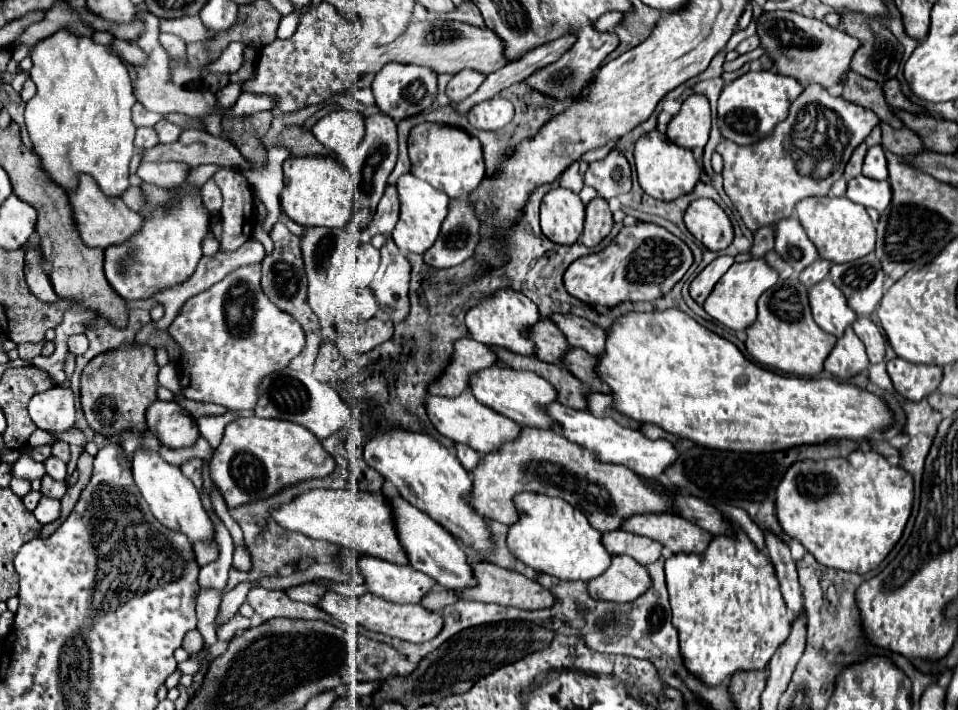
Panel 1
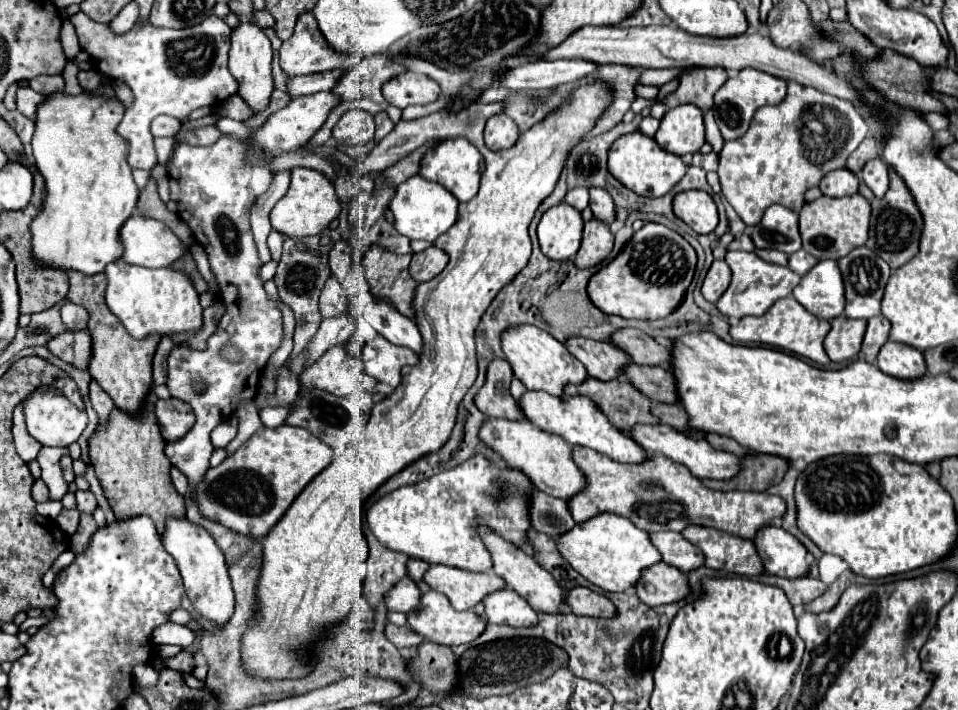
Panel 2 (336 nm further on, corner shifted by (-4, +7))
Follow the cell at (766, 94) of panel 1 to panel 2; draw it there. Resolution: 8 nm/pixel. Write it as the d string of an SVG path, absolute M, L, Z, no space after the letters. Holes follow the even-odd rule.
M745 68L741 72L731 74L729 80L717 90L715 106L713 106L713 116L715 116L715 122L717 122L723 138L725 140L741 138L747 132L755 110L765 104L779 104L785 98L785 92L787 92L787 82L781 78L775 78L767 72L761 72L755 68Z

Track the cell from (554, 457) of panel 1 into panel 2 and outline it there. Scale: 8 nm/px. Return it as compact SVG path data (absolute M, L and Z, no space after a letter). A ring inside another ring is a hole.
M575 446L573 458L587 476L587 488L567 502L577 524L587 522L587 518L593 518L595 514L613 512L629 518L635 526L647 532L683 532L687 526L707 526L753 540L763 526L781 520L787 510L781 496L767 492L709 490L683 464L675 464L661 454L653 454L643 464L621 464L595 450Z

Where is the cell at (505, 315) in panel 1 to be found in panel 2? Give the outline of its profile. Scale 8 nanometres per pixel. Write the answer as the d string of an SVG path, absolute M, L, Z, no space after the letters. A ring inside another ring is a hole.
M513 326L501 336L505 360L511 364L515 378L519 378L527 390L543 390L553 396L561 396L567 384L581 384L589 376L583 364L569 354L569 350L555 340L549 332L537 326Z

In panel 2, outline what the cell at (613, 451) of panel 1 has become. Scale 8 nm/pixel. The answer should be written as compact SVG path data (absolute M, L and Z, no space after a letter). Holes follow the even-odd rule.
M641 424L641 426L635 426L631 430L631 438L635 438L635 442L639 442L639 446L643 446L649 454L657 452L657 454L667 456L673 462L685 464L697 478L731 480L731 478L735 478L735 474L741 468L741 462L739 462L739 458L735 454L723 452L723 450L715 450L707 440L695 440L695 438L691 438L691 436L687 436L687 434L671 428L671 426Z

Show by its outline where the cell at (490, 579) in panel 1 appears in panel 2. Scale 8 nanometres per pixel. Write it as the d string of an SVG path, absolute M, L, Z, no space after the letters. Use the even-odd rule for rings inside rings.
M577 586L567 592L567 606L573 608L573 614L577 614L577 616L615 618L613 602L607 596L597 594L583 586Z

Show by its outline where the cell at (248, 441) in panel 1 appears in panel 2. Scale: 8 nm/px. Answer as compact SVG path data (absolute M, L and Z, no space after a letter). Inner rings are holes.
M287 424L279 428L263 426L217 468L207 470L203 486L191 490L191 500L205 518L241 536L263 538L285 514L297 494L331 464L331 458L333 450L303 428Z

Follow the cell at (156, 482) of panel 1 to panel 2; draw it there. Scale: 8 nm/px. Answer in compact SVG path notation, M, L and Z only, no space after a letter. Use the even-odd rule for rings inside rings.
M171 518L167 520L167 528L163 534L163 546L175 558L175 564L185 584L185 594L193 602L199 616L203 616L207 622L217 626L217 630L221 630L233 614L233 590L225 558L213 538L207 534L207 530L191 524L189 520Z

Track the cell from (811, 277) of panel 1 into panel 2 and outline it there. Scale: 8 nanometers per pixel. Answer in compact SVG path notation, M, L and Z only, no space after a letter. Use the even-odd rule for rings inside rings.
M797 250L795 254L789 256L789 268L791 268L793 272L797 272L799 276L807 274L815 264L817 264L817 258L811 256L811 254L807 254L805 250Z

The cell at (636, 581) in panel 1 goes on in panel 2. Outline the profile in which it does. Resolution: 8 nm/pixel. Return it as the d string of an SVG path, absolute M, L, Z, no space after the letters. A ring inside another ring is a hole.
M659 562L643 572L635 592L647 606L661 606L687 598L691 590L687 576L679 568Z

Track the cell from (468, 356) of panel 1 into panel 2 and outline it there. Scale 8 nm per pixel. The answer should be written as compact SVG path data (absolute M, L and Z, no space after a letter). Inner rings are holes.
M495 360L487 368L485 386L475 396L477 408L491 418L507 418L507 420L525 420L523 410L513 400L509 392L509 384L513 378L513 370L507 360Z

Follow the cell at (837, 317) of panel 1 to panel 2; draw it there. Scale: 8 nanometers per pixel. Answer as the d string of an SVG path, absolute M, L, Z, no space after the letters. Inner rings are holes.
M819 260L805 276L801 276L799 286L793 296L817 318L833 320L843 314L845 296L843 280L835 260Z

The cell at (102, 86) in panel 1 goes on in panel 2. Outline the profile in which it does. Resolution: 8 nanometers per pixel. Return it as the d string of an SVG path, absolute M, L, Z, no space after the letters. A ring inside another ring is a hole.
M57 92L47 98L37 110L33 156L39 172L45 178L45 198L39 214L31 222L31 258L41 266L53 266L61 270L77 270L83 274L101 274L109 262L123 256L119 230L133 214L139 190L135 186L131 166L127 164L127 142L117 134L115 126L123 118L121 102L91 96L83 92L79 96L65 96Z

